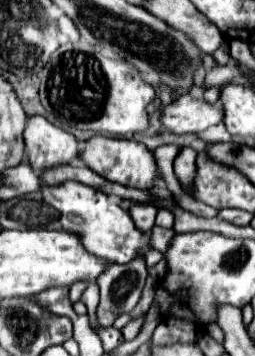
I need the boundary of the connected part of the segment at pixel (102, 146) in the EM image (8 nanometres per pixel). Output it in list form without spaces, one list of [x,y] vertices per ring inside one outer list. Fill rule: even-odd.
[[[94,136],[86,142],[86,148],[82,150],[80,160],[84,160],[84,164],[88,168],[92,168],[96,174],[100,174],[102,178],[122,184],[122,186],[130,186],[130,188],[142,188],[142,190],[148,188],[150,190],[150,188],[154,188],[154,182],[160,178],[154,154],[150,150],[146,150],[144,144],[134,142],[134,140]]]

